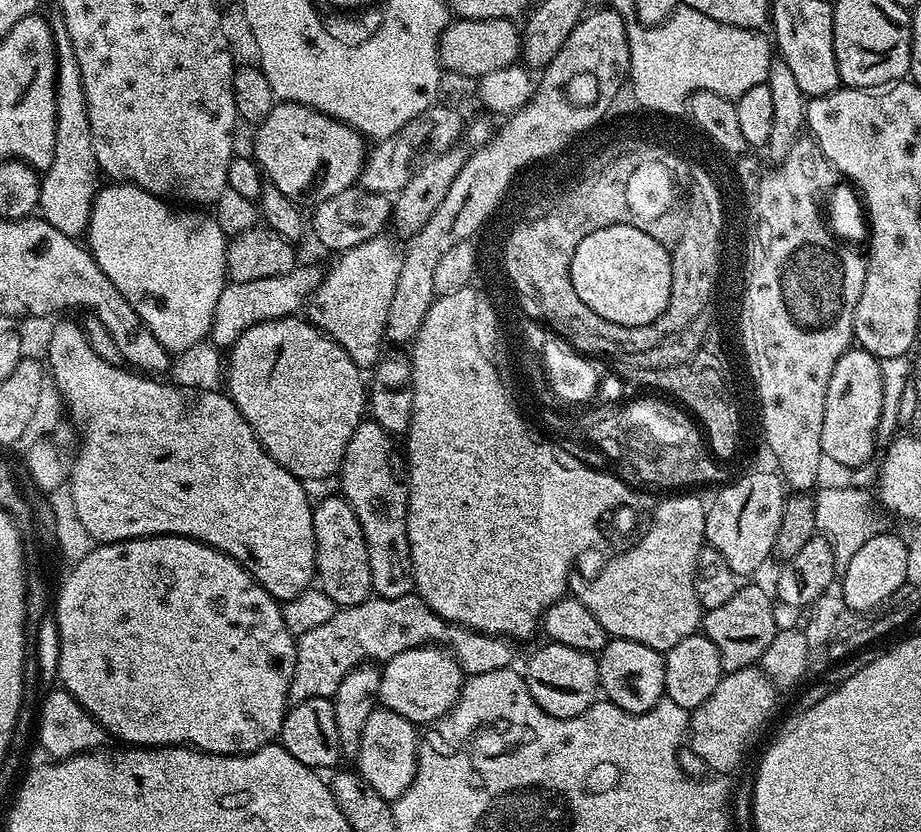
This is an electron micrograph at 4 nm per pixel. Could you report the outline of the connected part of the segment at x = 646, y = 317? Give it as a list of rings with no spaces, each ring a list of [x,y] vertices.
[[[612,225],[595,230],[582,239],[570,262],[572,296],[586,302],[594,314],[626,326],[643,326],[654,322],[668,308],[671,296],[671,258],[669,251],[650,234],[630,225]]]

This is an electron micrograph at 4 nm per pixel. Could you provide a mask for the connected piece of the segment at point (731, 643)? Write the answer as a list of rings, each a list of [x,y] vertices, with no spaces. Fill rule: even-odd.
[[[752,582],[741,583],[727,602],[722,606],[707,609],[702,616],[702,635],[710,638],[714,646],[718,646],[718,654],[722,658],[725,672],[759,665],[778,631],[777,605],[774,603],[773,593],[769,589],[767,592],[760,584],[748,583]]]

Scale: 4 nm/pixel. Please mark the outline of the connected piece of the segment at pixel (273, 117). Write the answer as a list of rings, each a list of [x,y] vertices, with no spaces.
[[[277,102],[270,110],[270,114],[266,114],[264,121],[255,125],[254,132],[256,137],[252,140],[250,152],[261,173],[266,177],[267,183],[278,186],[278,190],[282,190],[282,194],[286,194],[292,200],[319,202],[334,194],[342,194],[342,190],[353,187],[360,179],[366,155],[365,137],[349,124],[343,124],[341,120],[335,120],[332,116],[315,112],[310,106]]]

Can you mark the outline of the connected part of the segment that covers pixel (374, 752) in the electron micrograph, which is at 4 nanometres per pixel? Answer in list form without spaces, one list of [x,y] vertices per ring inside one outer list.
[[[377,707],[370,714],[360,735],[360,748],[354,757],[355,767],[360,776],[382,794],[382,798],[394,802],[410,790],[416,773],[416,750],[418,747],[418,728],[402,714],[394,714],[389,708]]]

